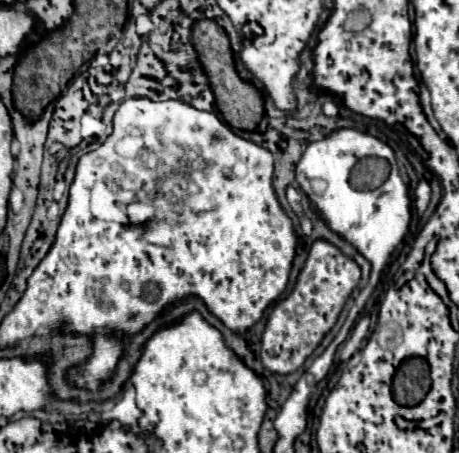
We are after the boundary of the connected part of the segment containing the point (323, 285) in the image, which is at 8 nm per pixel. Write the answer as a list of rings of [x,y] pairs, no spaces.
[[[316,240],[310,248],[308,260],[298,276],[298,282],[292,294],[286,300],[280,300],[262,334],[262,364],[274,374],[290,374],[298,370],[304,360],[316,350],[326,332],[336,324],[346,300],[360,282],[360,266],[344,256],[328,240]]]

